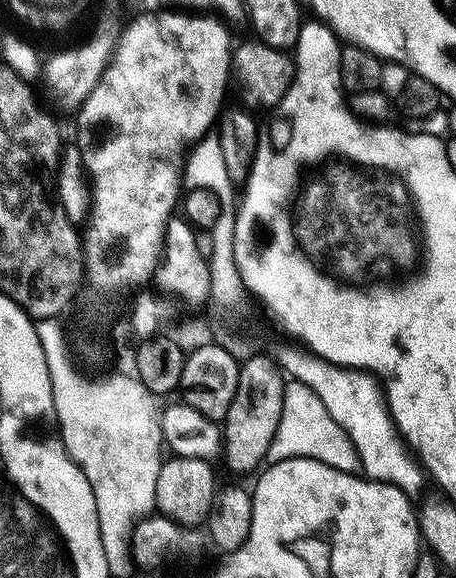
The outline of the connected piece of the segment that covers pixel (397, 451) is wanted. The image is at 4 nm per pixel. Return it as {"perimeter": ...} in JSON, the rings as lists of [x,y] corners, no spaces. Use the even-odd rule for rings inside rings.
{"perimeter":[[[286,351],[282,355],[280,367],[292,379],[309,386],[323,400],[328,413],[350,436],[358,452],[360,471],[368,479],[395,486],[410,498],[422,495],[422,465],[401,439],[397,423],[389,412],[382,385],[376,376],[362,372],[359,368],[342,368],[339,364],[329,364],[317,355],[302,354],[300,351]]]}

